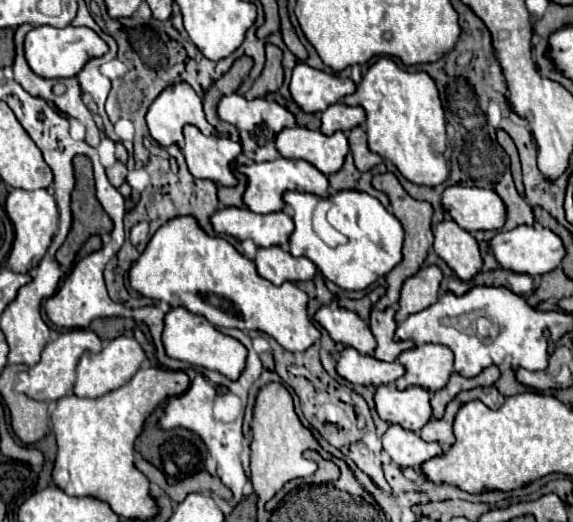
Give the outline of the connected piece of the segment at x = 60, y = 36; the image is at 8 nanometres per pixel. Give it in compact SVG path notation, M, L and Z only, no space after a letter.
M37 26L25 38L25 58L31 70L41 78L73 78L91 58L99 58L109 50L105 40L101 40L91 28L53 28L53 26Z

